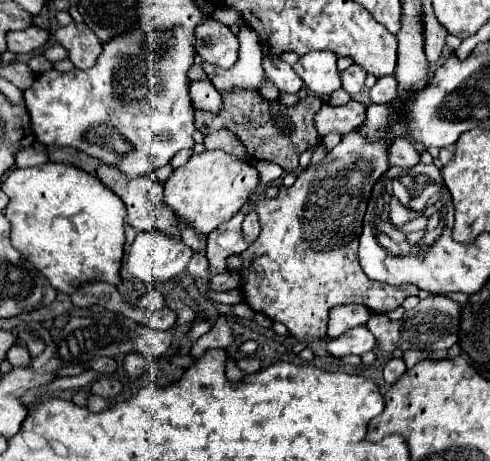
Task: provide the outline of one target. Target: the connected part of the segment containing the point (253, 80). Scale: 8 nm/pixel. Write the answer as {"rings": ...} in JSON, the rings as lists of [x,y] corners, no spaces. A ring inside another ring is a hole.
{"rings":[[[242,23],[240,33],[240,55],[232,69],[220,69],[210,67],[208,63],[202,63],[204,71],[210,73],[210,81],[220,93],[232,93],[236,89],[248,89],[248,91],[260,91],[264,83],[264,67],[262,67],[262,47],[260,39],[256,39],[256,33]]]}

